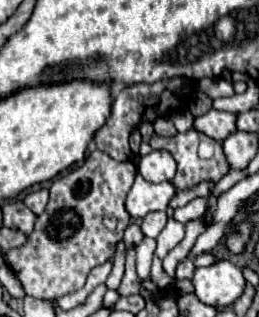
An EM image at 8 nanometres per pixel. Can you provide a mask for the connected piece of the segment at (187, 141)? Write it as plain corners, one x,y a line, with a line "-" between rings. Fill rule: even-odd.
190,128
184,134
176,134
172,138
164,138
164,136
152,134
150,146
154,150
168,150
174,156
174,160
178,162
178,172
176,172
176,176
172,180
172,184
176,186
178,192
190,190
200,182
216,184
220,178
224,178
230,172
230,164
228,164
228,160
224,156
222,144
212,140
212,138
208,138
208,136
204,136
204,134
200,134
200,132
194,132
194,128

